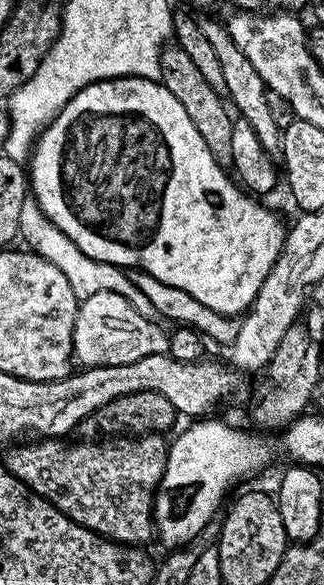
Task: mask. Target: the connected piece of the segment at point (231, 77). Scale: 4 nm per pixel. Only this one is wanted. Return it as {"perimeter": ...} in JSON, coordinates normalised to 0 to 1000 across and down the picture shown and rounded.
{"perimeter":[[[623,34],[617,44],[627,60],[639,63],[639,74],[651,74],[651,82],[664,87],[667,99],[676,101],[676,115],[688,115],[694,159],[719,171],[716,185],[722,188],[731,185],[744,191],[735,193],[741,205],[775,210],[775,217],[787,224],[787,231],[799,231],[799,244],[812,244],[821,262],[864,263],[873,221],[864,212],[855,215],[855,207],[843,202],[843,186],[830,181],[836,166],[799,121],[787,121],[787,115],[775,115],[772,104],[762,103],[762,94],[750,94],[750,87],[738,87],[738,80],[725,80],[725,67],[713,67],[704,48],[685,38],[679,43],[670,36]]]}

